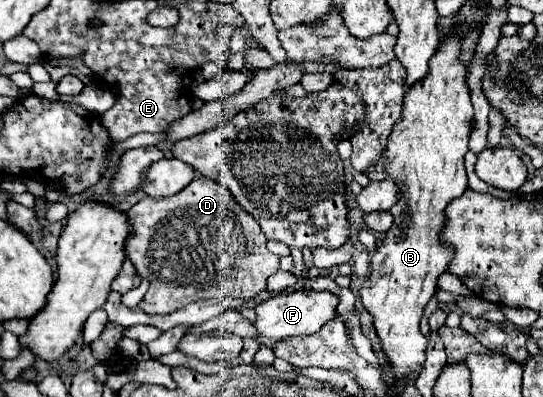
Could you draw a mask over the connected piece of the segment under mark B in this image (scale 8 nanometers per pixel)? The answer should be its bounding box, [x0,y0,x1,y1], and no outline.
[359,23,477,381]

